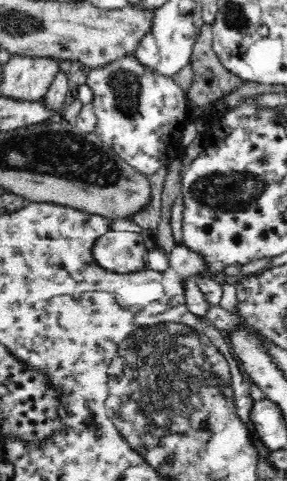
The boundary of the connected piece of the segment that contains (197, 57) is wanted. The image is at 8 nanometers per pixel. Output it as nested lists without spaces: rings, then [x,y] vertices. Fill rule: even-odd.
[[[204,23],[191,57],[194,81],[187,93],[192,105],[192,112],[209,102],[217,107],[222,95],[244,83],[235,75],[228,73],[219,63],[219,59],[212,49],[211,40],[212,25]]]

